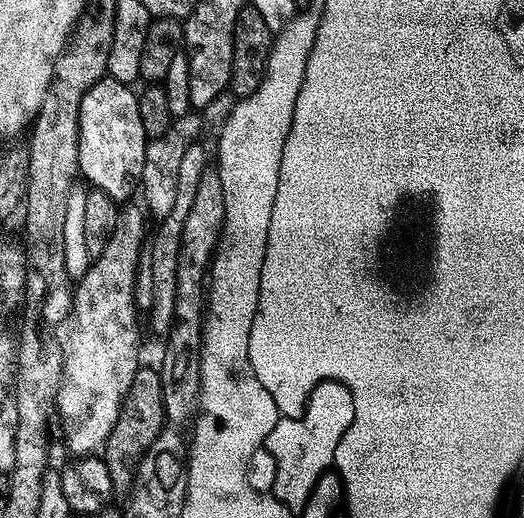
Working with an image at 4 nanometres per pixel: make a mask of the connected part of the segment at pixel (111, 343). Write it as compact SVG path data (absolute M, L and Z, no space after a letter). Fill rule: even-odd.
M126 202L121 205L116 230L104 246L100 255L93 257L82 277L77 277L74 288L74 305L68 318L60 326L62 342L62 384L58 387L57 411L70 422L72 430L66 438L66 444L74 454L94 454L105 445L108 434L122 409L122 400L126 397L128 386L140 367L138 360L138 307L136 285L142 260L142 239L146 236L147 213L141 203Z

